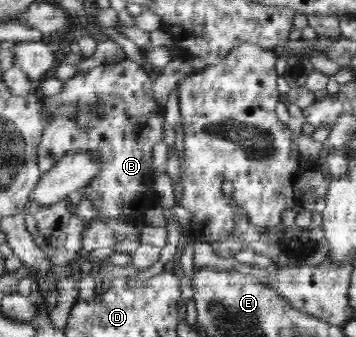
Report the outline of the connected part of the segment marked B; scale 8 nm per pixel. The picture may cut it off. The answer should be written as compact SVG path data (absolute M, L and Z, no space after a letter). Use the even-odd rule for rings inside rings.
M129 58L92 67L66 80L59 93L46 97L46 108L54 118L39 143L39 170L43 174L50 171L68 151L87 151L101 163L101 170L87 183L83 194L98 210L97 219L131 217L131 204L148 197L150 193L145 191L153 191L152 151L164 137L164 108L152 94L152 78L148 72ZM90 106L98 107L100 121L92 129L78 127L73 113Z

